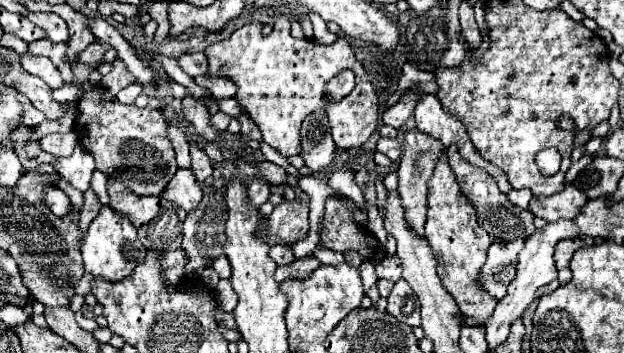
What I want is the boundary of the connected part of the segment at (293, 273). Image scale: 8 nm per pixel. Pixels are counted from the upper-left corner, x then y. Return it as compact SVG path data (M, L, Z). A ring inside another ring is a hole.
M310 255L310 257L302 257L302 259L296 259L296 261L288 263L288 265L278 267L276 273L274 273L274 279L276 279L276 281L298 279L298 277L304 279L304 277L308 277L318 265L320 265L320 261L318 261L314 255Z

